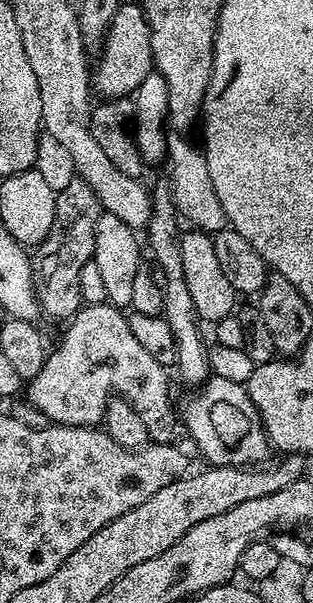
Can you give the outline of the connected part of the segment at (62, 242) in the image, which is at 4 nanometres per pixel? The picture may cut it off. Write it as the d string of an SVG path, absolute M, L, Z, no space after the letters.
M76 178L69 182L69 186L65 186L65 190L55 194L53 226L49 226L49 234L37 245L31 256L31 277L35 283L39 307L55 320L70 321L83 304L81 269L85 267L85 262L94 257L97 218L103 213L97 194L89 190L84 180Z

